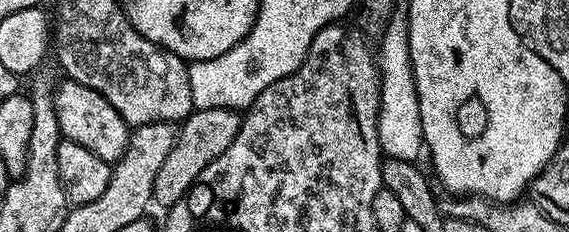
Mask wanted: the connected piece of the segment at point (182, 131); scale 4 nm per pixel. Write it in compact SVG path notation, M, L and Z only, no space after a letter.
M200 108L192 111L178 127L173 150L169 150L169 158L165 158L157 174L154 203L162 206L176 204L194 186L201 170L205 170L213 158L221 158L221 154L229 150L229 142L237 138L240 119L240 113L233 108Z

